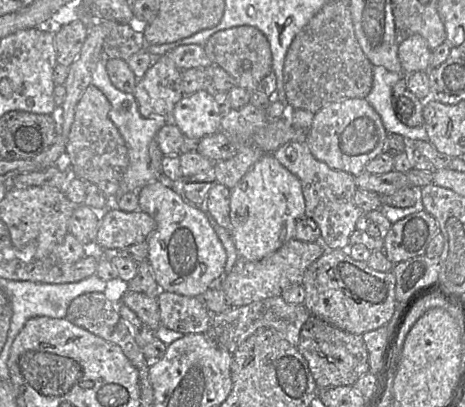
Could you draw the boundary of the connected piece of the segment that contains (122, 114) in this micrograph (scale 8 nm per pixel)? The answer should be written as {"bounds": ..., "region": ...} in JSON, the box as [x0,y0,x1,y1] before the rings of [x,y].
{"bounds":[91,59,240,289],"region":[[[101,59],[97,63],[95,71],[92,74],[91,85],[94,85],[95,87],[97,87],[109,101],[111,105],[110,111],[108,113],[109,119],[116,126],[122,138],[124,139],[126,147],[127,147],[128,159],[129,159],[129,164],[127,168],[122,171],[122,179],[120,182],[119,190],[114,195],[114,197],[107,199],[106,209],[117,209],[116,202],[122,195],[128,192],[137,192],[143,186],[145,186],[146,184],[152,181],[159,181],[163,185],[172,189],[174,192],[180,195],[185,203],[187,203],[191,207],[196,207],[201,209],[205,213],[206,217],[208,218],[215,232],[217,233],[226,252],[227,260],[226,260],[226,265],[224,267],[223,273],[219,277],[214,279],[209,285],[210,289],[221,289],[221,285],[223,281],[225,280],[227,274],[232,270],[233,266],[240,258],[235,248],[230,231],[221,227],[215,221],[215,219],[212,217],[212,215],[210,214],[210,212],[208,211],[208,209],[206,208],[204,204],[197,204],[187,199],[183,191],[182,178],[173,181],[169,179],[168,177],[166,177],[163,173],[159,173],[158,175],[156,175],[149,167],[148,145],[150,141],[155,137],[157,131],[162,126],[165,125],[166,121],[163,118],[143,117],[140,114],[137,101],[135,97],[133,96],[133,94],[122,92],[118,90],[117,88],[115,88],[113,84],[111,83],[105,68],[105,59]]]}

